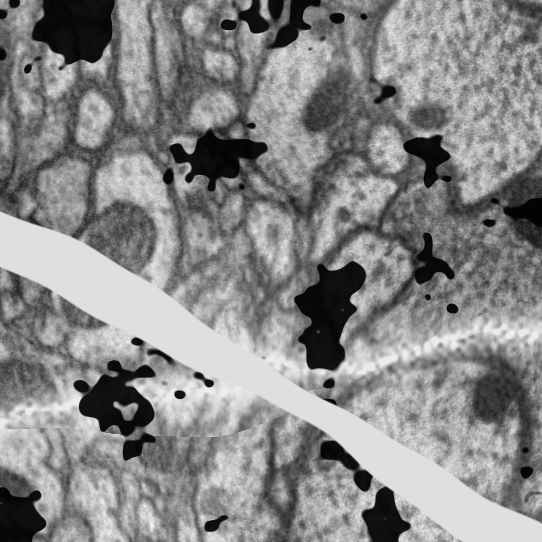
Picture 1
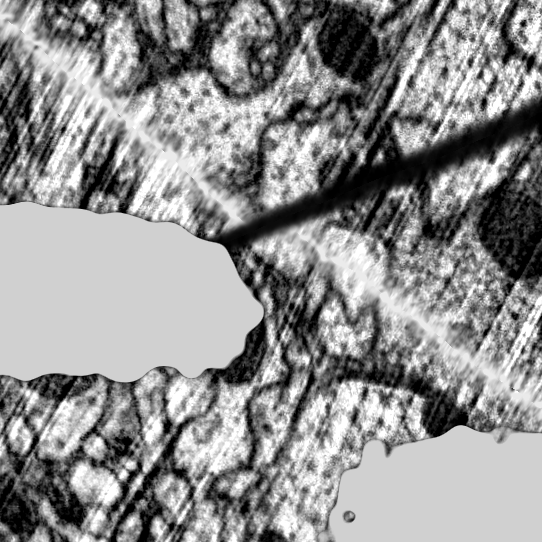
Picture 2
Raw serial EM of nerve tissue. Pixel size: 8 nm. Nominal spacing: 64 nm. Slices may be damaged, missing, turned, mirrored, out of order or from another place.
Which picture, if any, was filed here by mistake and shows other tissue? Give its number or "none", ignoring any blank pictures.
none

